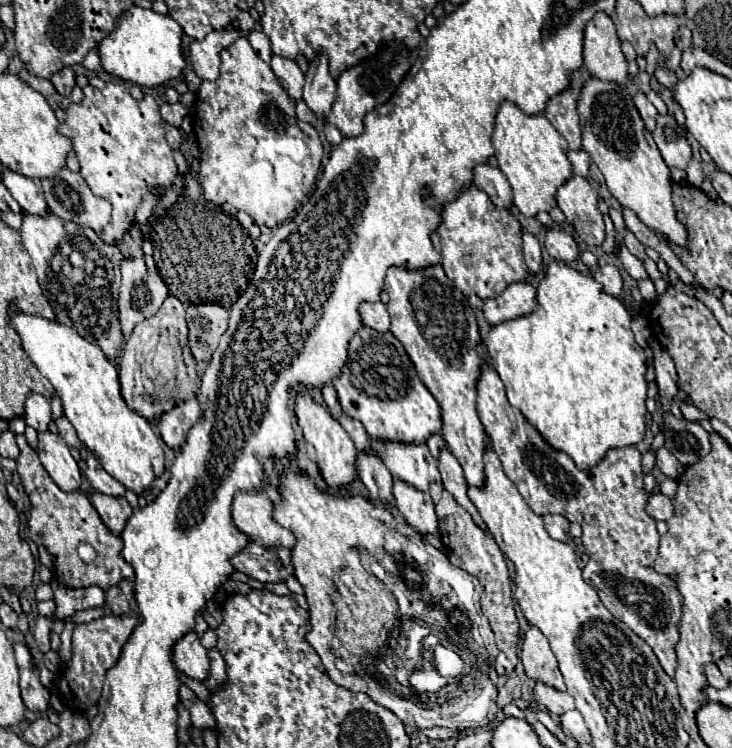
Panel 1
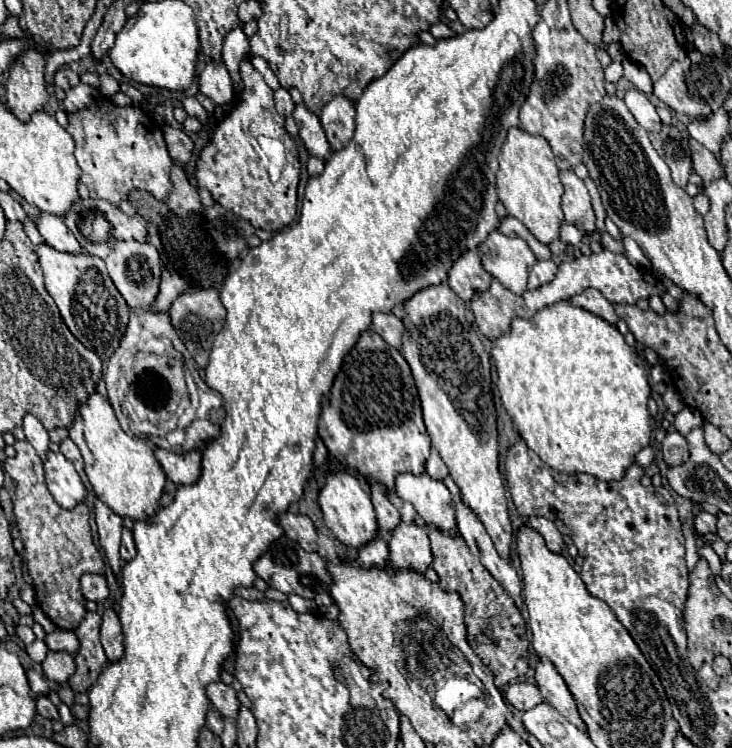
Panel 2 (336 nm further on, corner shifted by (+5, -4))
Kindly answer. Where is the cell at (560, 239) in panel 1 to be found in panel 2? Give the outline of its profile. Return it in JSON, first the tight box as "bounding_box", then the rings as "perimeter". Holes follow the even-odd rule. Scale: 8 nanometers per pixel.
{"bounding_box":[480,230,534,294],"perimeter":[[[494,230],[480,246],[482,266],[492,278],[514,294],[526,292],[528,272],[534,266],[534,252],[522,242],[522,238],[510,238]]]}

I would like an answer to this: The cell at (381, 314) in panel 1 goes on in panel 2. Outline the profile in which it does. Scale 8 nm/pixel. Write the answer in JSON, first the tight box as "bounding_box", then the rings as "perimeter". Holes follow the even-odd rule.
{"bounding_box":[372,312,404,350],"perimeter":[[[376,312],[372,318],[372,330],[380,334],[390,346],[402,350],[402,334],[404,334],[404,324],[398,320],[394,314],[382,314]]]}

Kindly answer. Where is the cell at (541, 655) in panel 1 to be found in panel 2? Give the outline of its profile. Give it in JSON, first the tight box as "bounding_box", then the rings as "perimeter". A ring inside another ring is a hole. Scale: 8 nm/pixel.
{"bounding_box":[536,660,586,732],"perimeter":[[[542,660],[538,666],[536,666],[536,684],[544,696],[544,700],[548,704],[552,704],[568,722],[572,722],[578,730],[586,732],[586,724],[582,722],[580,714],[578,714],[578,708],[576,708],[576,702],[574,702],[574,696],[570,694],[564,678],[556,672],[554,664],[548,662],[548,660]]]}

